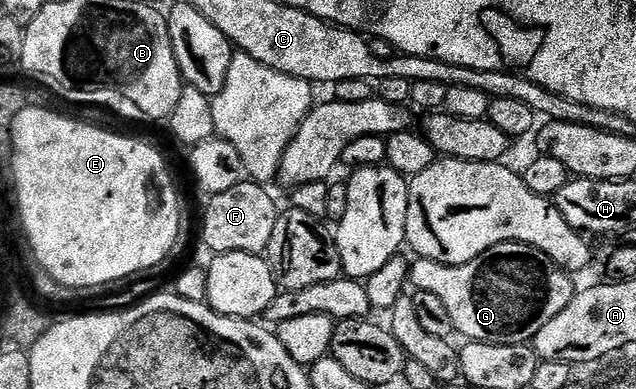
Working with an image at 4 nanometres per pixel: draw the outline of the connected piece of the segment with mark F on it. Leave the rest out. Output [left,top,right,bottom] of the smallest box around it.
[201,180,279,255]

